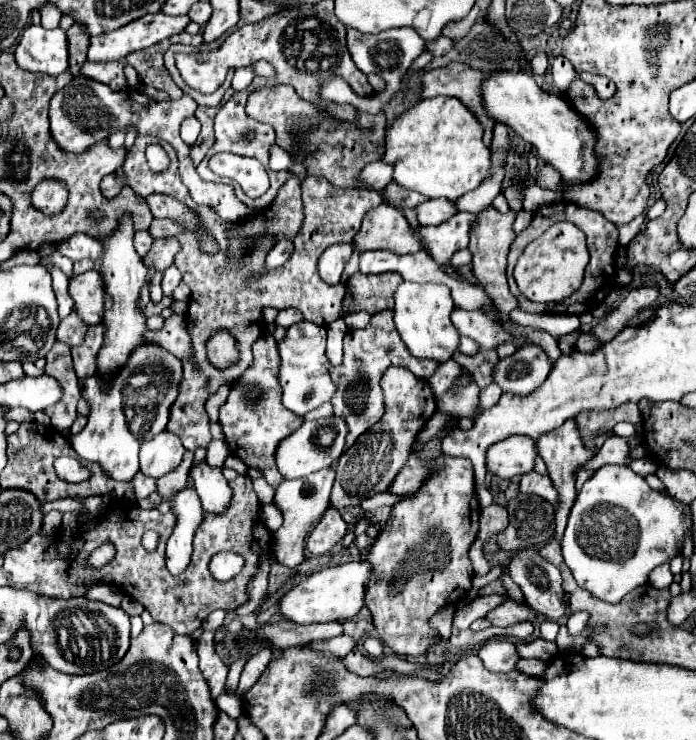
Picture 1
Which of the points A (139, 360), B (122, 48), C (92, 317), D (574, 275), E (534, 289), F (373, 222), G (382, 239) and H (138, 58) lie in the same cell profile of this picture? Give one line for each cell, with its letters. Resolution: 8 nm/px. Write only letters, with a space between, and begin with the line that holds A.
A
B
C
D E
F G
H

